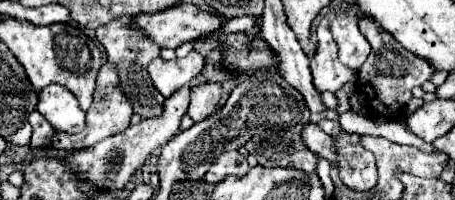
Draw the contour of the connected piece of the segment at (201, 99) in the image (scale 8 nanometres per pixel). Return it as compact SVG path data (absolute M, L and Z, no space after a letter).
M202 82L198 86L192 86L190 90L190 106L188 114L194 122L204 120L208 114L216 110L216 104L220 102L222 96L222 86L218 82Z

